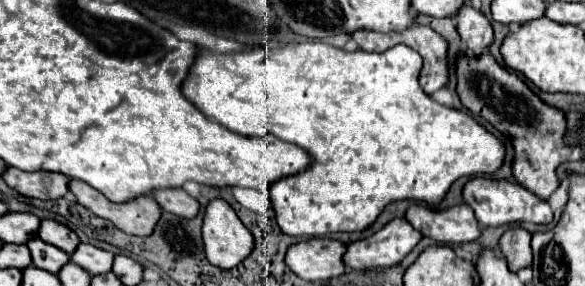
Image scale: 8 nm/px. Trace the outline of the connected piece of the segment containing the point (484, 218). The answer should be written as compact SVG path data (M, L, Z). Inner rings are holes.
M474 177L464 185L464 201L474 209L476 219L484 227L498 227L516 221L530 221L530 223L550 223L552 209L548 201L538 199L532 191L526 191L520 183L508 179L488 179L488 177Z

